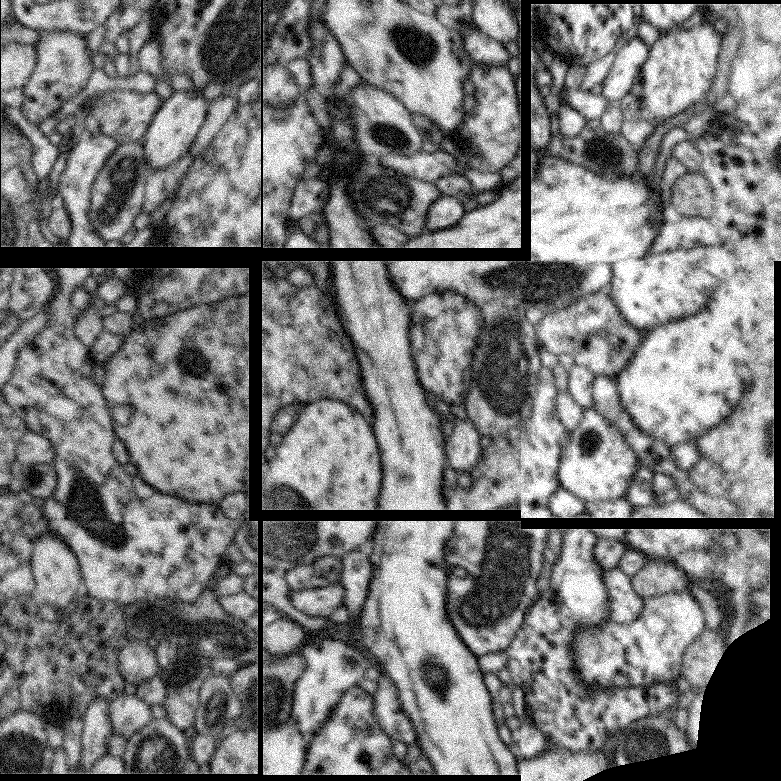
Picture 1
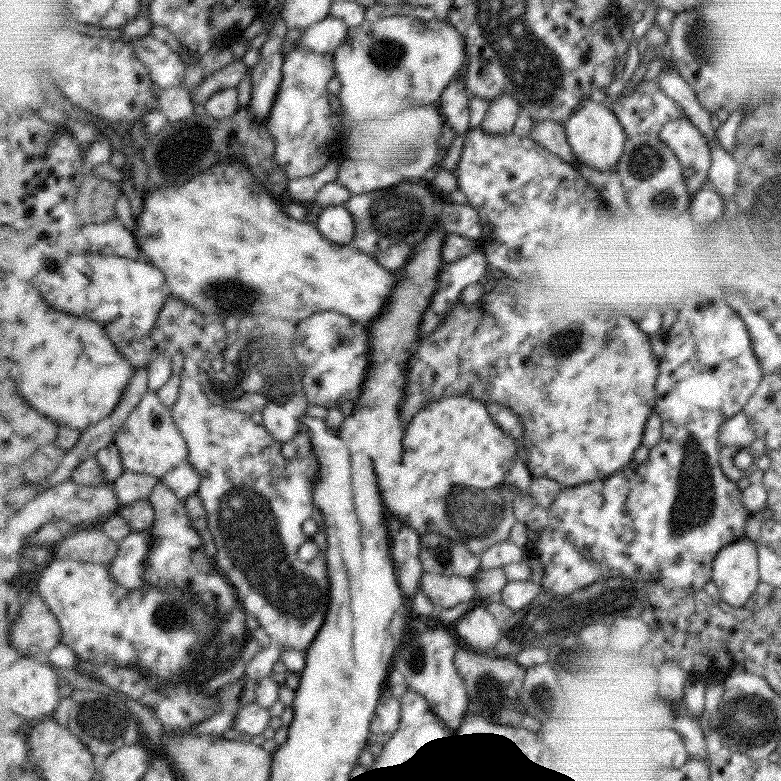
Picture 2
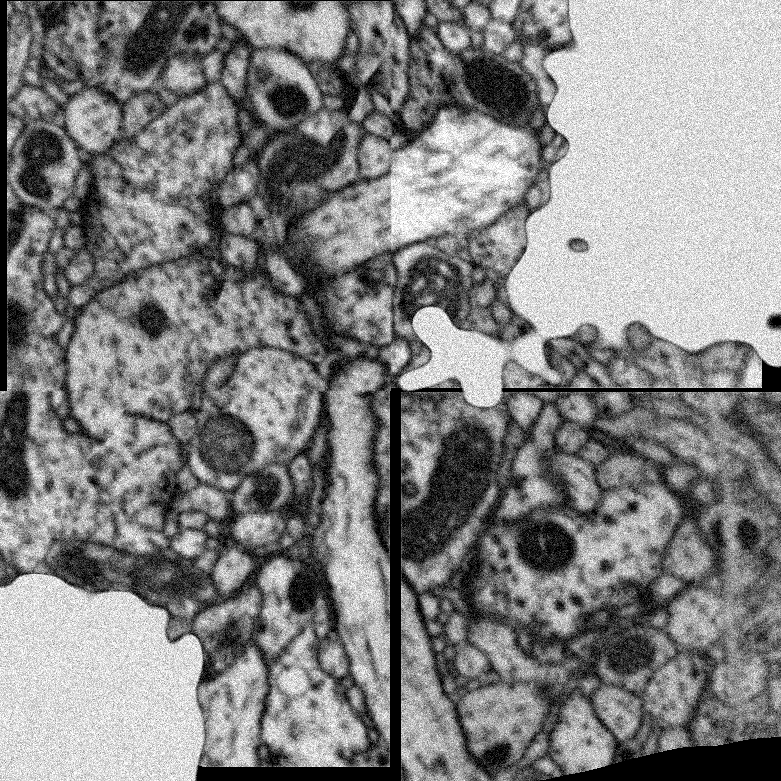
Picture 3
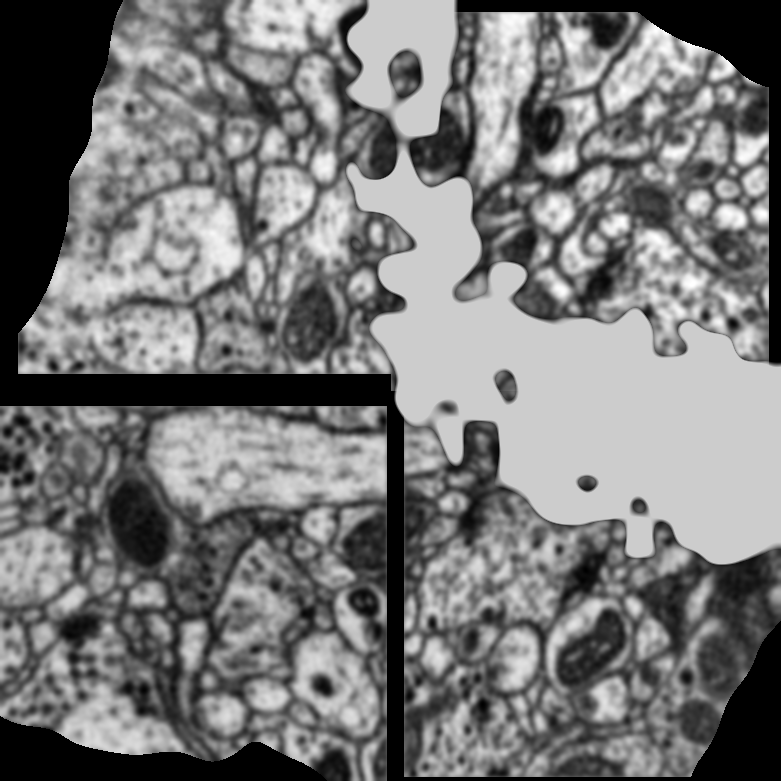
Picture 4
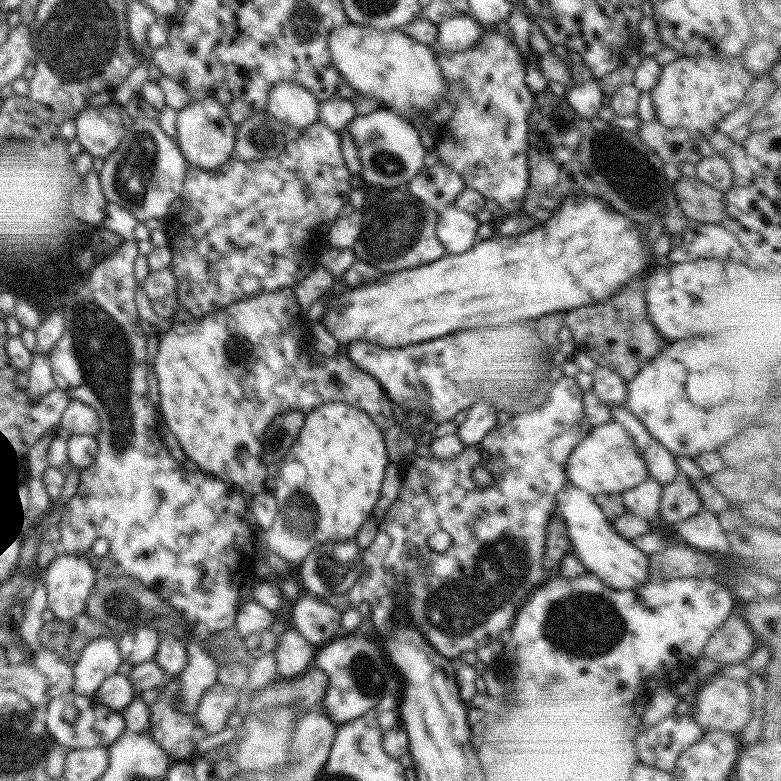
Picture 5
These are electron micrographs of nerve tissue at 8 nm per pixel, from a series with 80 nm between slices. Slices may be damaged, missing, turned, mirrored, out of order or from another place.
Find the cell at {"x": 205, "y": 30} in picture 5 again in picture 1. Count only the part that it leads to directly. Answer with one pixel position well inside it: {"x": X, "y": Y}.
{"x": 233, "y": 1}

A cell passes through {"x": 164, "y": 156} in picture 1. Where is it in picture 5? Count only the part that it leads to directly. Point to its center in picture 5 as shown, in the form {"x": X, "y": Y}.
{"x": 206, "y": 135}

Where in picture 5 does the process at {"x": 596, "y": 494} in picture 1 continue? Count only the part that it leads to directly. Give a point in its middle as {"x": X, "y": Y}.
{"x": 605, "y": 466}

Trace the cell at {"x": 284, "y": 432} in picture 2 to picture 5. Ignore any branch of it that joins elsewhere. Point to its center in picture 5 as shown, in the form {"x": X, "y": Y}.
{"x": 482, "y": 418}

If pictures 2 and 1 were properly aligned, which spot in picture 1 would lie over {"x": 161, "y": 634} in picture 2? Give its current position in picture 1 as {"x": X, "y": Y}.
{"x": 592, "y": 660}

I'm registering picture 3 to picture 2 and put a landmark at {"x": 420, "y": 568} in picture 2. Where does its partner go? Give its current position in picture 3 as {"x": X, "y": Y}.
{"x": 292, "y": 502}

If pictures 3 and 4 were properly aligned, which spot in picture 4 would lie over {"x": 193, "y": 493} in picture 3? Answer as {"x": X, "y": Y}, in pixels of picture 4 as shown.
{"x": 583, "y": 267}

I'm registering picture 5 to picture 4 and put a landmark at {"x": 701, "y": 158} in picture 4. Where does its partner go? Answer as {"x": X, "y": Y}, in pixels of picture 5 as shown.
{"x": 188, "y": 709}

